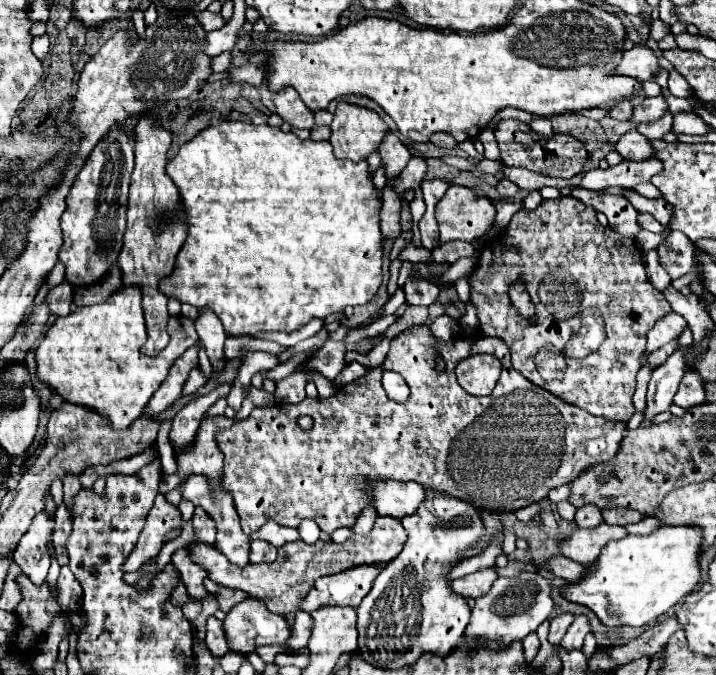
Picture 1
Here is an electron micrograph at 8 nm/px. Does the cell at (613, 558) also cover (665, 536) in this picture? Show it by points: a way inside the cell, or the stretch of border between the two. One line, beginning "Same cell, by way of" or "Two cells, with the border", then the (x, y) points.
Same cell, by way of (630, 565)

